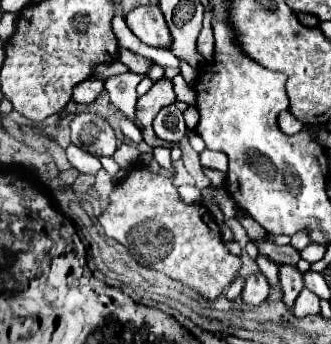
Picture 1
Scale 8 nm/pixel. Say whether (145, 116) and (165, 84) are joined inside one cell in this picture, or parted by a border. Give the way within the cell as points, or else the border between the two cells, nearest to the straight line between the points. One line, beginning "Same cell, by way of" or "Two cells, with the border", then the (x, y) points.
Same cell, by way of (158, 101)

